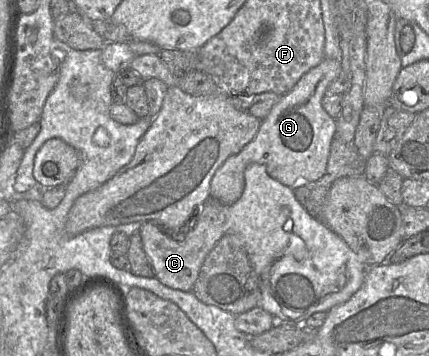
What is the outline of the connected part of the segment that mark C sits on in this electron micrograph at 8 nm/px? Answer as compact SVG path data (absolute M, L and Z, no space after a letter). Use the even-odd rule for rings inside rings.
M208 199L191 216L190 230L185 238L174 238L172 231L166 231L160 226L144 222L141 224L139 234L142 238L143 249L149 258L155 277L165 286L181 291L192 291L198 277L200 268L216 243L227 233L226 208L215 199ZM195 218L191 225L191 220Z

